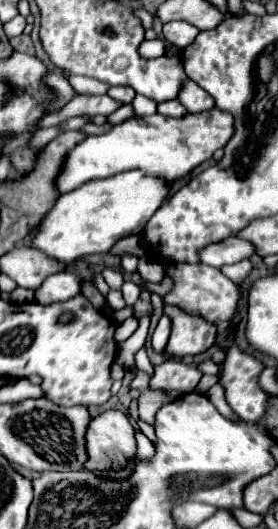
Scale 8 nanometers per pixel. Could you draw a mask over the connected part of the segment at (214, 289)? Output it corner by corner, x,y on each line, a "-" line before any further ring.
174,263
168,265
166,271
174,279
174,289
164,297
164,303
178,305
188,313
204,317
206,321
214,323
218,327
218,333
222,335
226,331
226,321
232,319
238,303
238,289
234,281
224,277
216,267
206,267
200,263

